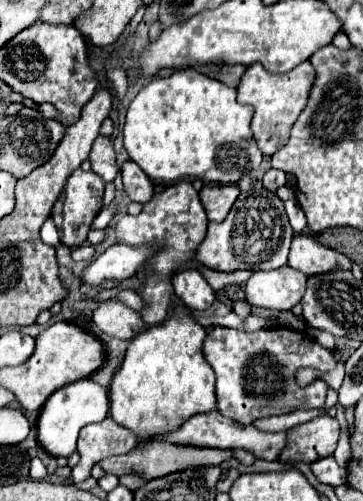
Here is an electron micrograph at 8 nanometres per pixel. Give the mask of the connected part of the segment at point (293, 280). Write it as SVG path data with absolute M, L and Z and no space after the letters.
M290 266L276 270L260 270L244 284L246 300L252 306L270 310L292 310L304 294L306 274Z

